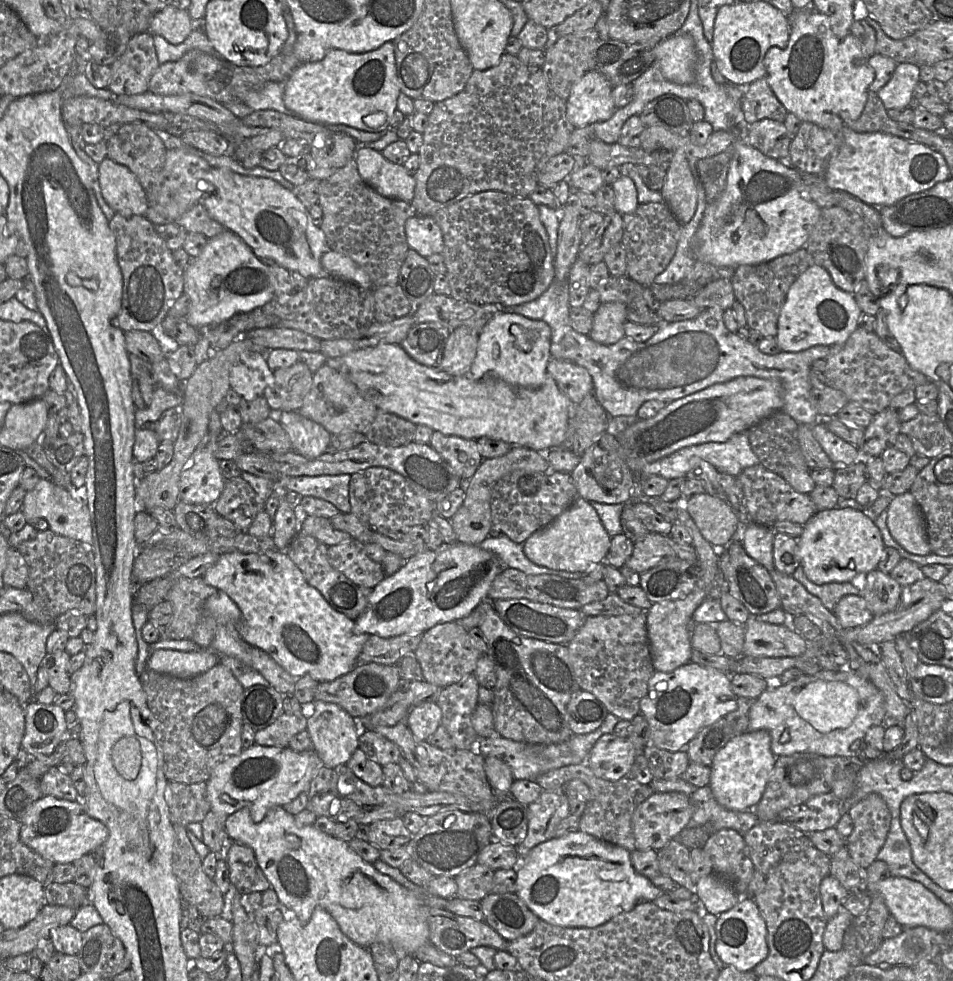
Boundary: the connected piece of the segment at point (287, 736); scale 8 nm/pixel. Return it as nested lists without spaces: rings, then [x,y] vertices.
[[[305,707],[299,715],[283,713],[270,726],[255,731],[255,744],[267,747],[289,747],[291,739],[306,730]]]

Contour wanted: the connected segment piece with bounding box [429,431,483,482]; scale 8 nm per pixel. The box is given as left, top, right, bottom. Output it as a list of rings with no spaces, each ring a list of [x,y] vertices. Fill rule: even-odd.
[[[434,431],[429,445],[464,482],[475,474],[483,460],[476,440],[448,436]]]

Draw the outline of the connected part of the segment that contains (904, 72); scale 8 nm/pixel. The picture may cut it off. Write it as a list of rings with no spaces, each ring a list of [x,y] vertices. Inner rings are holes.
[[[901,63],[897,64],[893,76],[877,93],[887,110],[907,108],[913,101],[913,91],[919,79],[920,67]]]

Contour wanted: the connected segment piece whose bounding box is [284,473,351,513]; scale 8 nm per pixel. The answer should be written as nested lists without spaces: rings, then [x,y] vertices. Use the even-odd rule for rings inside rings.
[[[334,474],[287,478],[284,487],[302,496],[313,496],[332,503],[341,513],[350,513],[349,485],[351,475]]]

